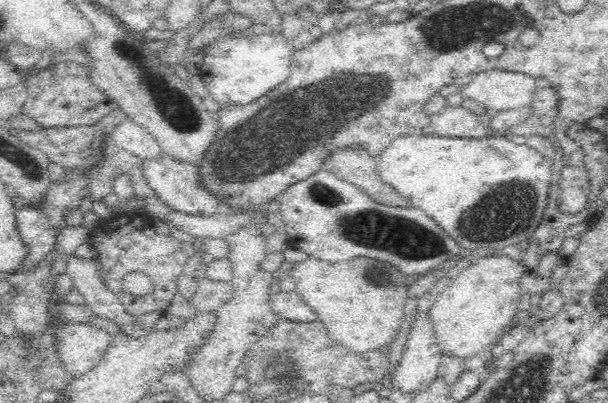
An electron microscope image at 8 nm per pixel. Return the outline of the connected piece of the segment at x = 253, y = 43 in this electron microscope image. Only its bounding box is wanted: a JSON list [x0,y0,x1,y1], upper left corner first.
[197,31,293,106]

